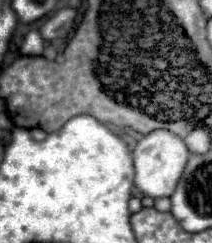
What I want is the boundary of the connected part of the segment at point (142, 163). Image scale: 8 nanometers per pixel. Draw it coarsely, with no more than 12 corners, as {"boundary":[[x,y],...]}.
{"boundary":[[163,128],[135,150],[135,186],[151,198],[171,196],[189,150]]}

